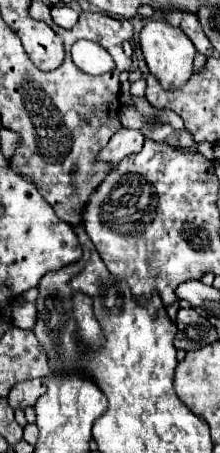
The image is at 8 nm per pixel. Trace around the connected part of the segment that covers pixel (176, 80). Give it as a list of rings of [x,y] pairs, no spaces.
[[[153,19],[143,27],[143,31],[139,35],[139,43],[141,43],[141,51],[147,61],[149,71],[155,73],[155,77],[159,79],[163,89],[179,89],[181,85],[185,85],[189,81],[189,77],[193,75],[195,47],[181,29],[169,25],[163,19]]]

